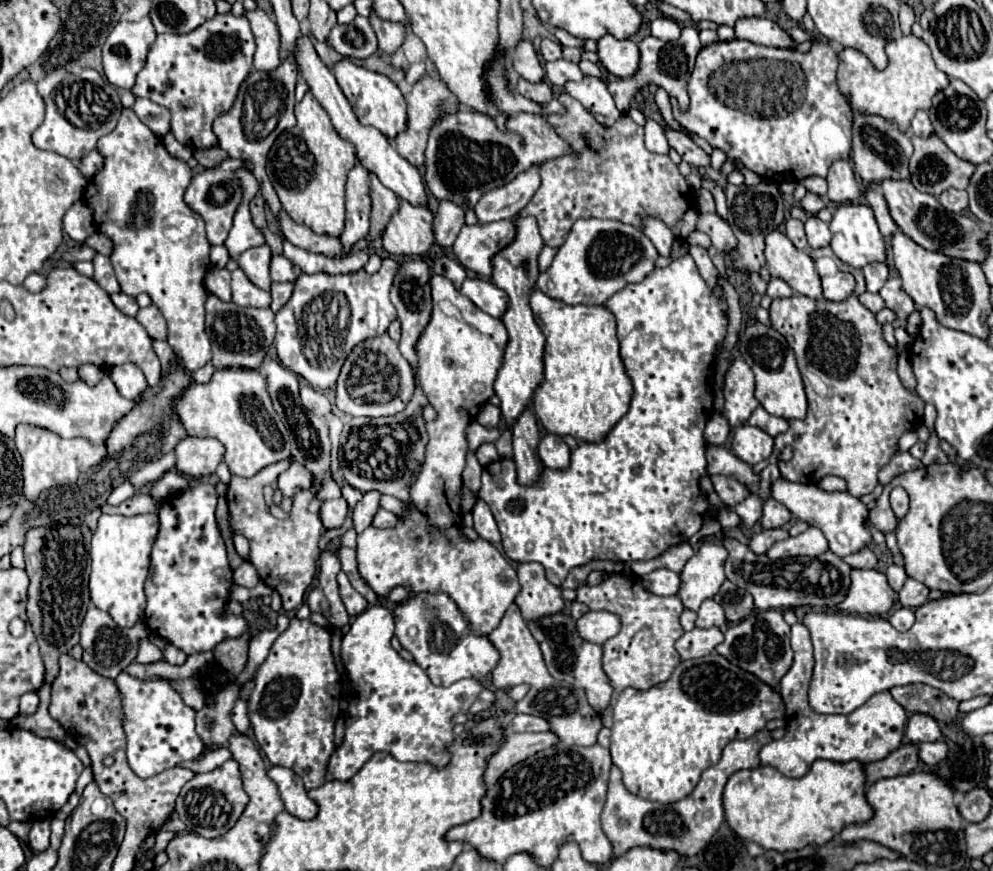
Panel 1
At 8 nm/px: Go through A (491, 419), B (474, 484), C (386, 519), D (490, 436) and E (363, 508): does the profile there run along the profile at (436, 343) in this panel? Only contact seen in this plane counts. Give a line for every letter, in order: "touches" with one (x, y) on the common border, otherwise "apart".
A: touches (480, 410)
B: touches (464, 468)
C: touches (386, 526)
D: touches (465, 434)
E: touches (364, 529)

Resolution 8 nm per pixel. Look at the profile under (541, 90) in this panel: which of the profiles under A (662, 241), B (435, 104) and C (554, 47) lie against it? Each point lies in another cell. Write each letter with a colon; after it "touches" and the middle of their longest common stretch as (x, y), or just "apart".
A: apart
B: apart
C: apart

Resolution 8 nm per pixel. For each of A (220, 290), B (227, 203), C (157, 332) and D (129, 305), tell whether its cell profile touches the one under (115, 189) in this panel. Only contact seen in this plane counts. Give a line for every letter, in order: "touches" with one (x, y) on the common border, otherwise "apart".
A: touches (202, 281)
B: touches (196, 213)
C: touches (164, 319)
D: touches (126, 294)

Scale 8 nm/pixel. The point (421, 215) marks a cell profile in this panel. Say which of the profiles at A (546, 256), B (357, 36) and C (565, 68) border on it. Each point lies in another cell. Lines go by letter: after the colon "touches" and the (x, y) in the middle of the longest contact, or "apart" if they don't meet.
A: apart
B: apart
C: apart

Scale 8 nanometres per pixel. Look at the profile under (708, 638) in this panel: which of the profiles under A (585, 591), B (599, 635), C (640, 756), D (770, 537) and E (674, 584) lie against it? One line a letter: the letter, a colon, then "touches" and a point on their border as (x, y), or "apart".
A: touches (676, 648)
B: apart
C: touches (697, 657)
D: apart
E: apart

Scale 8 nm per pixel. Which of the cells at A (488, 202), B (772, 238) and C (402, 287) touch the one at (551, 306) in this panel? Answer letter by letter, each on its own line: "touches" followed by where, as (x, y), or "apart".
A: apart
B: apart
C: apart

